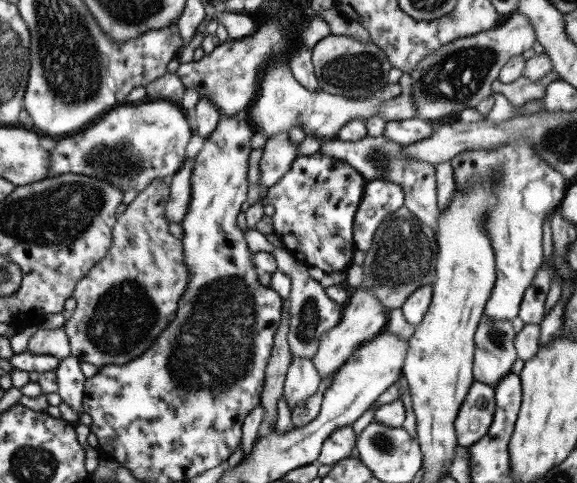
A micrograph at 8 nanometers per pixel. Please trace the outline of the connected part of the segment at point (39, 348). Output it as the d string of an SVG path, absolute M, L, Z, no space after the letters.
M39 327L26 342L28 352L37 355L49 354L58 360L70 355L70 347L64 327L47 329Z

